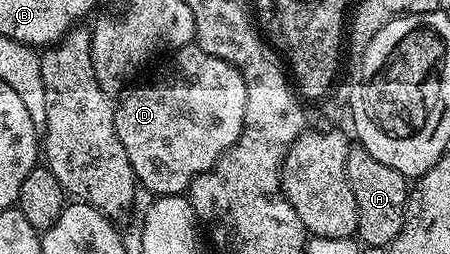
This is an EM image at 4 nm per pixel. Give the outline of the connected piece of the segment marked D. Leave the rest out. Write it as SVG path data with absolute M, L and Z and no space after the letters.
M194 43L180 45L172 53L175 54L160 67L156 77L151 77L140 85L132 84L118 98L115 107L117 139L121 139L125 155L129 155L136 182L142 188L144 185L151 195L160 197L186 194L193 179L212 169L217 159L221 159L221 155L225 155L225 151L229 151L229 147L237 143L245 127L247 88L239 69L225 63L225 59L217 59L217 55L209 55L209 51Z

